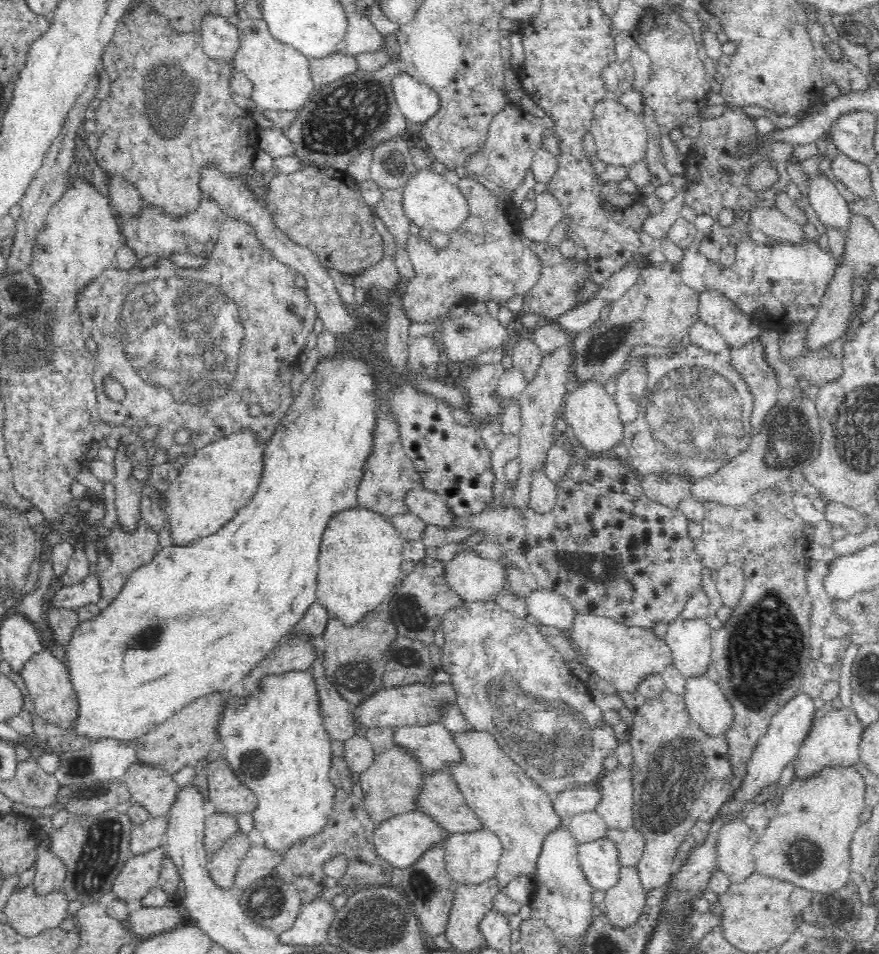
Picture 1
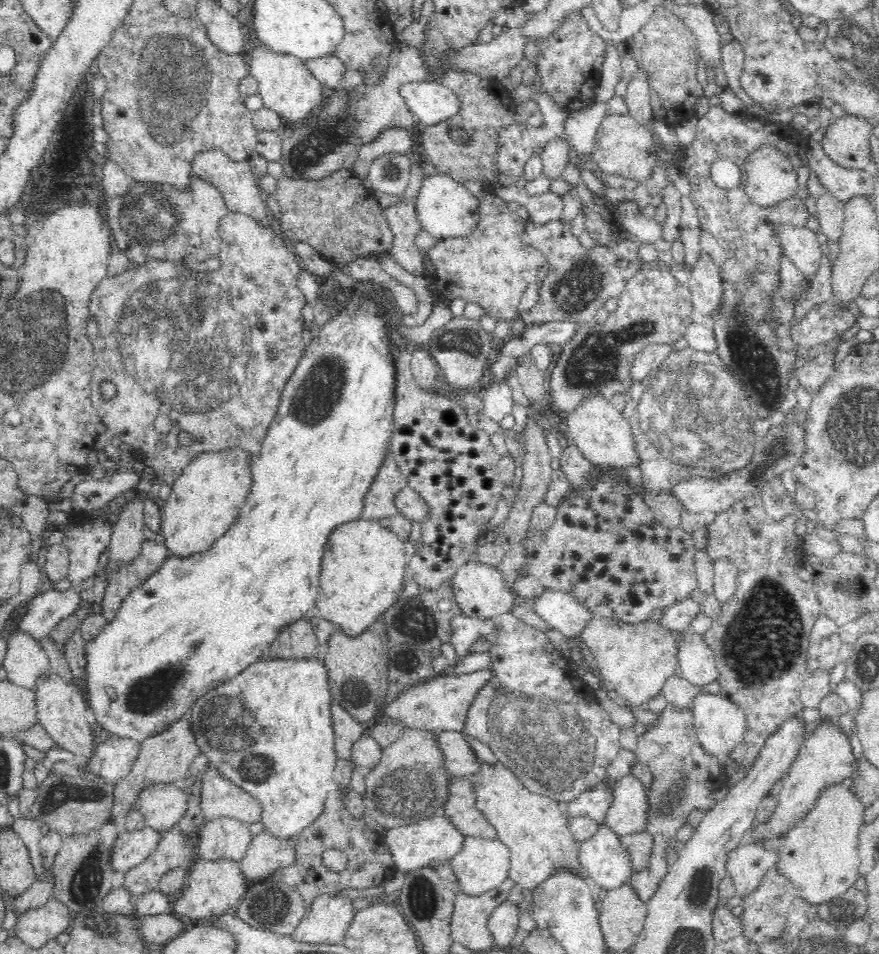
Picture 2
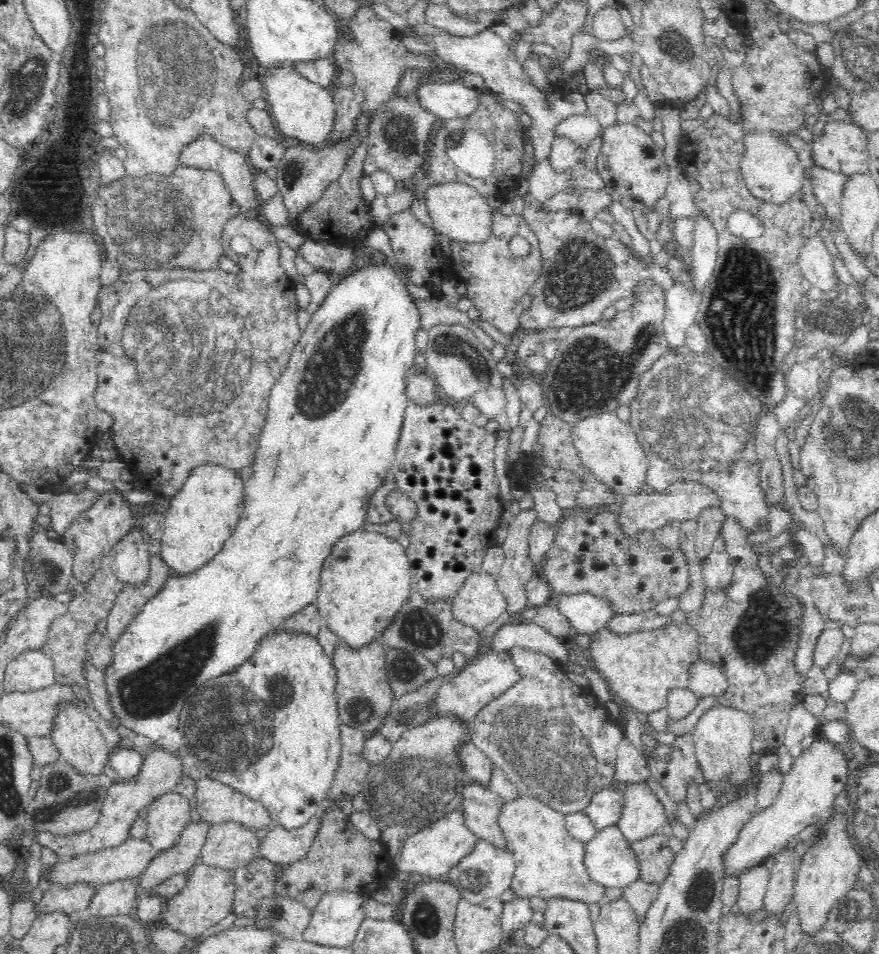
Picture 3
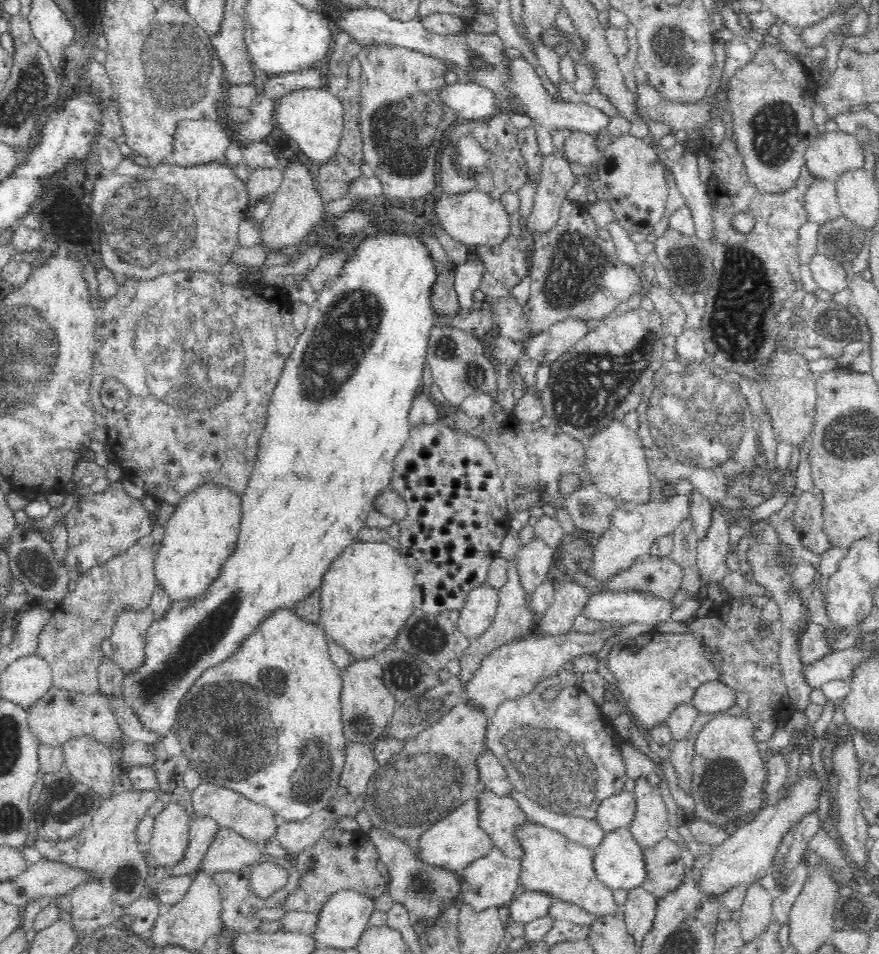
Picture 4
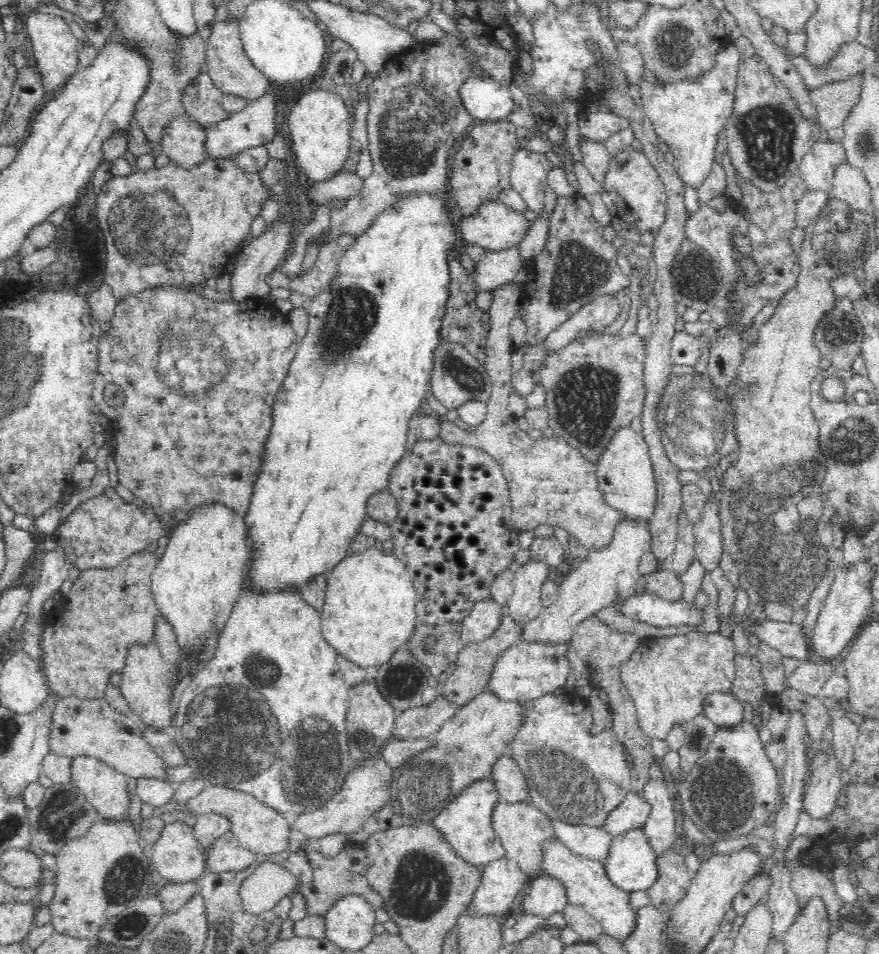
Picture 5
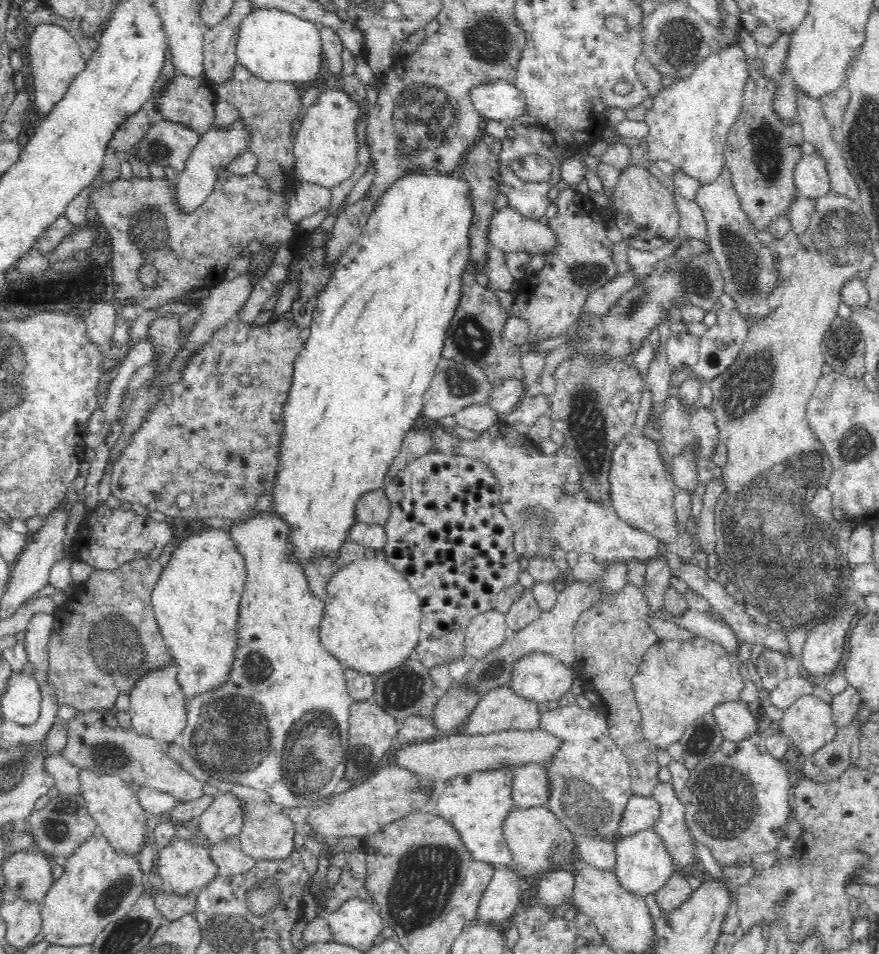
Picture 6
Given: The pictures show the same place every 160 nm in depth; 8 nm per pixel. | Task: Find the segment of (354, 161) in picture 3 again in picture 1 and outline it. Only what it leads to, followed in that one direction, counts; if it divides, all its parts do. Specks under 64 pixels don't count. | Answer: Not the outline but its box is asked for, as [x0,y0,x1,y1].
[263,166,382,278]

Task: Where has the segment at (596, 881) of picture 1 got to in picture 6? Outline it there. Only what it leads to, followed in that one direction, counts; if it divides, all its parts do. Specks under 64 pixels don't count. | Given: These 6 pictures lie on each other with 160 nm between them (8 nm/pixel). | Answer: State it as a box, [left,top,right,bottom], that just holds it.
[613,829,678,895]

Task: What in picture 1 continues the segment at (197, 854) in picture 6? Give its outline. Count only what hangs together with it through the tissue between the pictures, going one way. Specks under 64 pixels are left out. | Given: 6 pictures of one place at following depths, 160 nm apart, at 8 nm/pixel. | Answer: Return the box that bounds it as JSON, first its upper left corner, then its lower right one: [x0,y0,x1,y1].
[119,758,180,817]

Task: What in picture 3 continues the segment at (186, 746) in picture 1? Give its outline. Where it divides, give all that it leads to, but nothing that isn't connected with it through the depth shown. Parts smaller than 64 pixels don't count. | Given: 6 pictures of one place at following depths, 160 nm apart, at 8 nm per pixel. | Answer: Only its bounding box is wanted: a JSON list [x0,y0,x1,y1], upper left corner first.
[66,744,184,854]

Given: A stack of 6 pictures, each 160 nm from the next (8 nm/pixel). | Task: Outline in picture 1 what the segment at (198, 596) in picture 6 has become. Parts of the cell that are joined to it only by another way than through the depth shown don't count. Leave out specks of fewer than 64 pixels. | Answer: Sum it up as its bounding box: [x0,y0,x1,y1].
[163,428,264,545]

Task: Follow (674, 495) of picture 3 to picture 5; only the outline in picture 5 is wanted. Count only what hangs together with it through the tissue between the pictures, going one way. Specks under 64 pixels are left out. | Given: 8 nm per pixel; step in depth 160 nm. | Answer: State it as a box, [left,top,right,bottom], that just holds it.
[523,514,652,644]

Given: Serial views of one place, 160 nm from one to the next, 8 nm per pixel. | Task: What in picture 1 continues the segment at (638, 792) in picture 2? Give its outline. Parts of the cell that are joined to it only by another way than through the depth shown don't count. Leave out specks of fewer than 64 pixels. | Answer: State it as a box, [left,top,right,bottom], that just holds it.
[595,763,632,831]

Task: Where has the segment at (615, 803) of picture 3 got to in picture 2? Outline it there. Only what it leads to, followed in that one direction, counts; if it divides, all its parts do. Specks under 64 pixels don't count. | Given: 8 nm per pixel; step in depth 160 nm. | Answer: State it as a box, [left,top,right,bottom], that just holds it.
[562,788,612,824]

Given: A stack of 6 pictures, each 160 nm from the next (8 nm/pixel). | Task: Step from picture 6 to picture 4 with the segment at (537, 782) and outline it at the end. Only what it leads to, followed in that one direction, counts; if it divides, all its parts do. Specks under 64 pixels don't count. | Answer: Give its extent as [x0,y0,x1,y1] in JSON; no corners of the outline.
[475,750,512,796]

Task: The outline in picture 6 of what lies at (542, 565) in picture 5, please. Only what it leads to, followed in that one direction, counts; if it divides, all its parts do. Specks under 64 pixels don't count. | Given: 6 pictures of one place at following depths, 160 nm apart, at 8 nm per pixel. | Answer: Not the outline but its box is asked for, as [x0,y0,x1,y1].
[505,588,544,632]

